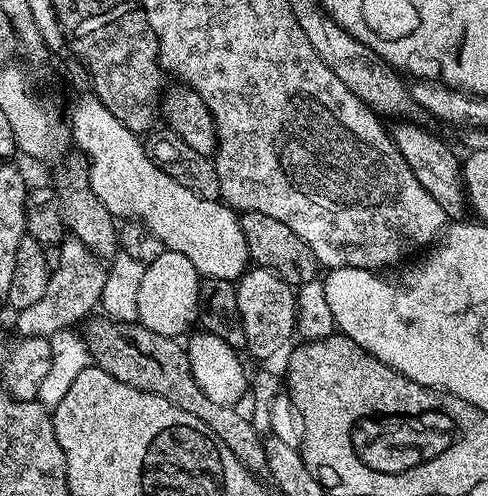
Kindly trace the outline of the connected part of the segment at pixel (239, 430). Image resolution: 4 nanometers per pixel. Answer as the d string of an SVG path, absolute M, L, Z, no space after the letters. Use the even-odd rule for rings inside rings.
M103 315L97 317L97 321L89 320L87 322L89 325L88 335L86 334L89 355L95 368L106 371L106 375L114 375L114 379L118 379L138 391L153 393L174 403L174 407L182 407L182 411L186 411L186 415L194 415L194 419L202 419L202 423L206 423L206 427L210 427L210 431L214 431L214 435L218 435L218 439L222 439L222 443L226 443L226 447L230 447L230 451L234 451L234 457L247 467L249 473L255 473L264 479L269 478L269 465L264 450L265 438L260 438L259 431L239 413L241 410L237 406L214 403L214 399L210 399L206 395L206 391L202 391L202 387L198 387L198 383L190 371L187 348L177 338L151 333L145 325L139 323L113 321Z

